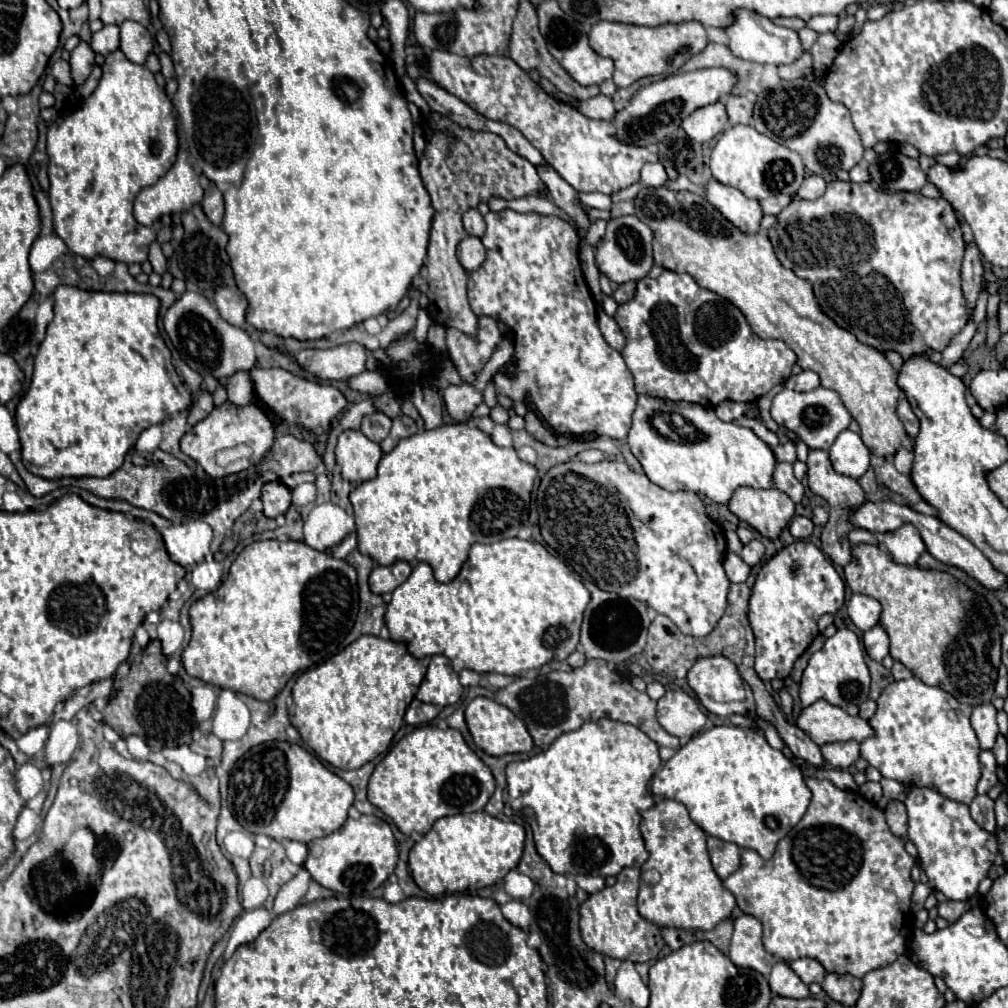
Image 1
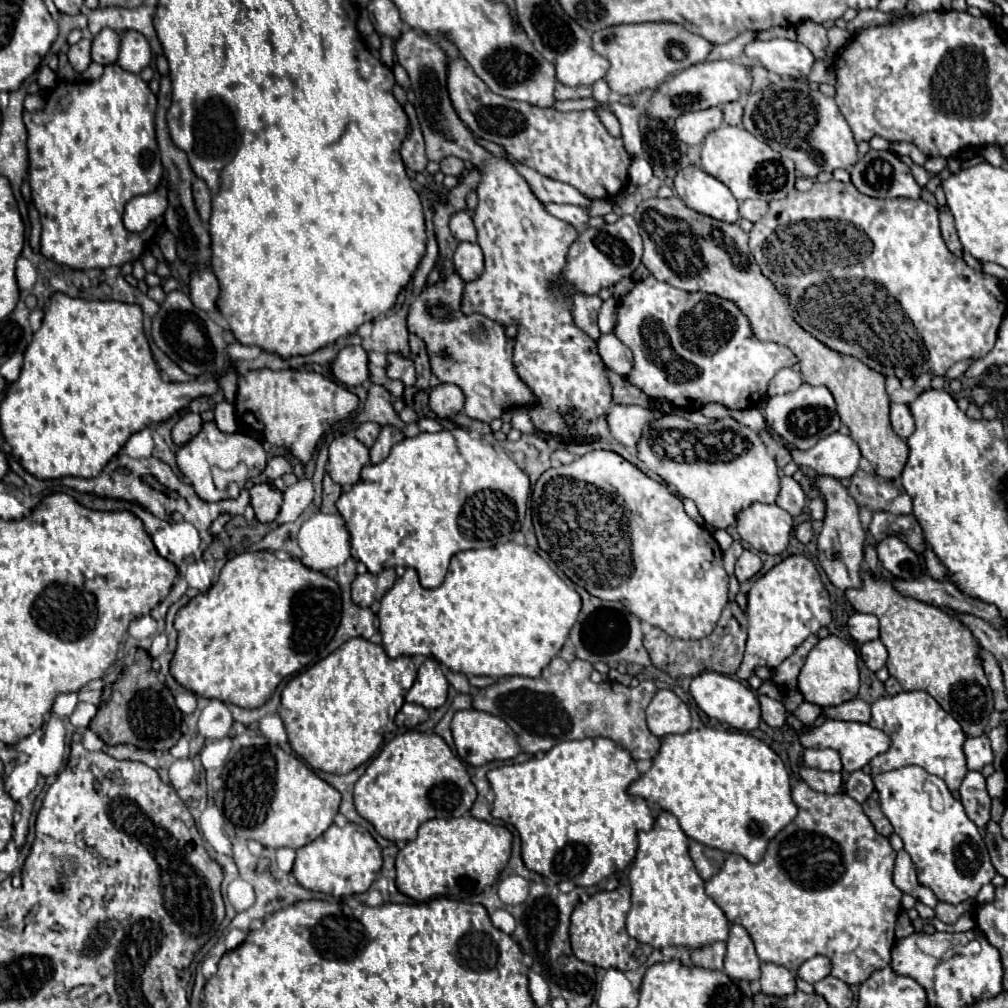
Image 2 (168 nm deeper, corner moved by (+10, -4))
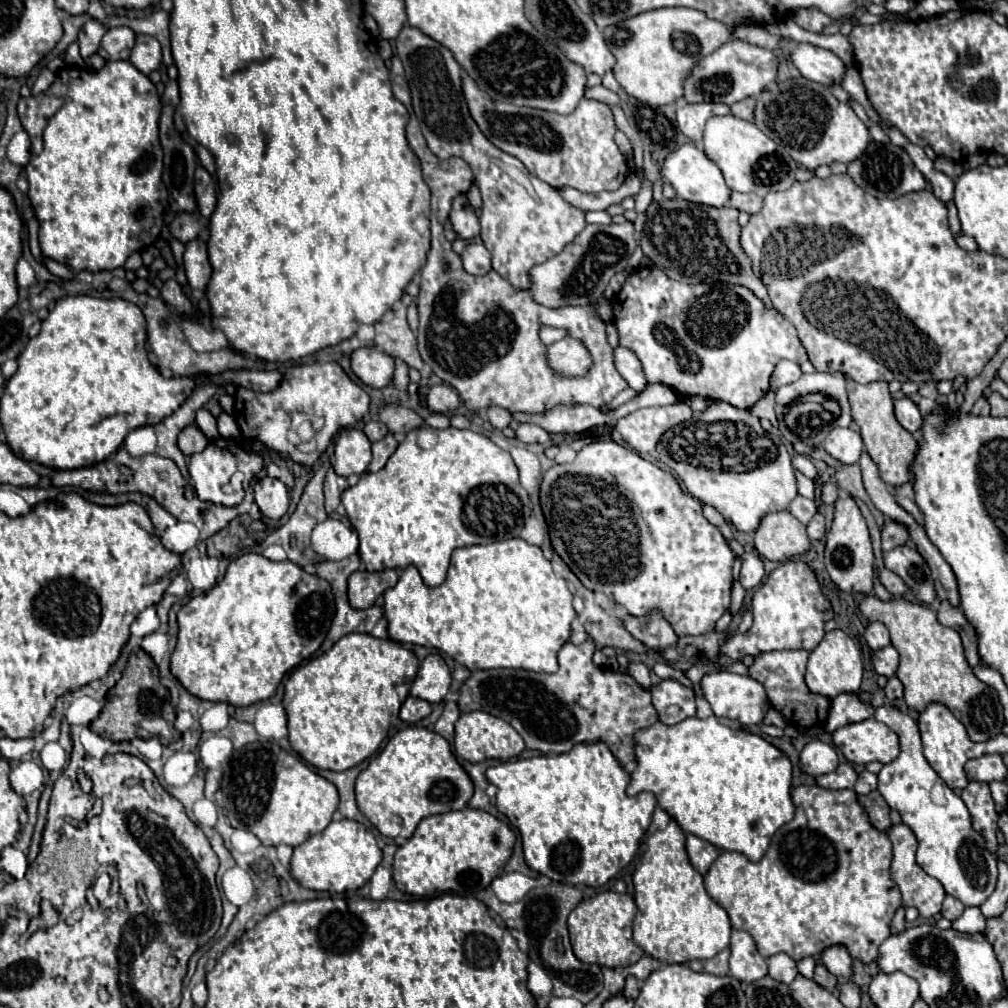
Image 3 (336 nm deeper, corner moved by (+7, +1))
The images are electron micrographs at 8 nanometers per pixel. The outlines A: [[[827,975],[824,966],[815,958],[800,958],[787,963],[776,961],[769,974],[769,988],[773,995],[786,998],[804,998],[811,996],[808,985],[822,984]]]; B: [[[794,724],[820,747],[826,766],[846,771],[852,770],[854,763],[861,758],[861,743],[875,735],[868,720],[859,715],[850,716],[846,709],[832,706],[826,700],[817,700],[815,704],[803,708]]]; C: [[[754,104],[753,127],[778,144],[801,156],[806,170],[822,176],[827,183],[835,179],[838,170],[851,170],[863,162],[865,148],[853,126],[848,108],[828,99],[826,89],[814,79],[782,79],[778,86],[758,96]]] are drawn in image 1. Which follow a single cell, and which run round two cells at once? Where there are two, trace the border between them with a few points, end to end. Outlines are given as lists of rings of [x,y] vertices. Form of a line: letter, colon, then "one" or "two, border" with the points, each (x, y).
A: two, border (789, 963), (789, 967), (807, 985)
B: two, border (860, 743), (849, 739), (822, 743), (819, 746)
C: one

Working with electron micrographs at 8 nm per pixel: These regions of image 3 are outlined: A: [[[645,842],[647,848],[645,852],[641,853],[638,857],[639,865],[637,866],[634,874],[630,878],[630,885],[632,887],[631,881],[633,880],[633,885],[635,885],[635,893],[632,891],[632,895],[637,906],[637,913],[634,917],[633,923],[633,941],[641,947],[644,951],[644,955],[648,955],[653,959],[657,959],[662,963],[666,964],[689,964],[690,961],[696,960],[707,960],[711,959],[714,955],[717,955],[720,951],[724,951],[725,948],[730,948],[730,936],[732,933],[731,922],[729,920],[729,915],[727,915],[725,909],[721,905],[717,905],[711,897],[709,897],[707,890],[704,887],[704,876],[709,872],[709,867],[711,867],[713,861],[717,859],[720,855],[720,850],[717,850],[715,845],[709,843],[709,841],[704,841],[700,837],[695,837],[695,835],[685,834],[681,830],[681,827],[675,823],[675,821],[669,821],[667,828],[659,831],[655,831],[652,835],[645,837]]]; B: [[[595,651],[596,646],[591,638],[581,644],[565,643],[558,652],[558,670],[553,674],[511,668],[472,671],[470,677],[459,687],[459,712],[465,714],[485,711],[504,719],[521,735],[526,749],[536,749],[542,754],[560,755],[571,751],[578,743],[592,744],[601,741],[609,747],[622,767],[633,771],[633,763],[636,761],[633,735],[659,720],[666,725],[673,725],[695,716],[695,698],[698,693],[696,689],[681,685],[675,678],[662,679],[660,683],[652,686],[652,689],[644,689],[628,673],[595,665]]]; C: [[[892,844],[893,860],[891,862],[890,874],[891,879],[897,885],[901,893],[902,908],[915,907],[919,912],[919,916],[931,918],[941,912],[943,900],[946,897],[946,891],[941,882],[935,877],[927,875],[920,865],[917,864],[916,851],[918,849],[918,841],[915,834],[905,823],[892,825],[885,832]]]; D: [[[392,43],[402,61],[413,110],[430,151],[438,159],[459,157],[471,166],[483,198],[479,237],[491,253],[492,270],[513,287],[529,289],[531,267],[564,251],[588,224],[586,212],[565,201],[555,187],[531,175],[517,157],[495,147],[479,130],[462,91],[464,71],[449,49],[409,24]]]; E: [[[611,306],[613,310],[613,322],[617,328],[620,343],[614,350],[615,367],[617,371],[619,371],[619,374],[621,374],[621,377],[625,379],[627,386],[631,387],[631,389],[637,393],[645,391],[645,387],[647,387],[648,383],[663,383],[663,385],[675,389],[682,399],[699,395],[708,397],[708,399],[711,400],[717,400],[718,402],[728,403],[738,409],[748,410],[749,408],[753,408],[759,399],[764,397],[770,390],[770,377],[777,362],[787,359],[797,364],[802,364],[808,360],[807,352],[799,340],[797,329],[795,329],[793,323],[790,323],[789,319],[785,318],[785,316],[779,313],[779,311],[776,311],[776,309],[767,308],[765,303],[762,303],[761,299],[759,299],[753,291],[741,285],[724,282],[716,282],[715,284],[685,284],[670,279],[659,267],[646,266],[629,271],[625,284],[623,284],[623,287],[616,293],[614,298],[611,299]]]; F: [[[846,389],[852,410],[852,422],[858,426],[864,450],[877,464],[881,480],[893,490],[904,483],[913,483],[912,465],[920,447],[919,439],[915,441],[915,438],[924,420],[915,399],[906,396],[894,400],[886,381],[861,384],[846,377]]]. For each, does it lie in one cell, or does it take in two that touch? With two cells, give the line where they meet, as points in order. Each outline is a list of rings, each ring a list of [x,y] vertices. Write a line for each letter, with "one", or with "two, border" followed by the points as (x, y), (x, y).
A: two, border (686, 834), (684, 847), (688, 861), (703, 876)
B: two, border (650, 689), (652, 705), (659, 719)
C: one
D: one
E: two, border (619, 344), (628, 348), (636, 356), (648, 382)
F: two, border (894, 400), (894, 417), (901, 425), (915, 435)

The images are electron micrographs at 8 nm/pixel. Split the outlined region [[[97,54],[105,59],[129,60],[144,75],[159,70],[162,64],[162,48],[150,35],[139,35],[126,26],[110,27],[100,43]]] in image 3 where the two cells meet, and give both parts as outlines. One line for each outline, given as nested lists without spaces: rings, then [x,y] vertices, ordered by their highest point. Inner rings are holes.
[[[126,26],[110,27],[100,43],[97,54],[105,59],[128,60],[136,43],[136,33]]]
[[[150,35],[136,36],[130,59],[132,65],[144,75],[159,70],[162,64],[162,48],[157,39]]]

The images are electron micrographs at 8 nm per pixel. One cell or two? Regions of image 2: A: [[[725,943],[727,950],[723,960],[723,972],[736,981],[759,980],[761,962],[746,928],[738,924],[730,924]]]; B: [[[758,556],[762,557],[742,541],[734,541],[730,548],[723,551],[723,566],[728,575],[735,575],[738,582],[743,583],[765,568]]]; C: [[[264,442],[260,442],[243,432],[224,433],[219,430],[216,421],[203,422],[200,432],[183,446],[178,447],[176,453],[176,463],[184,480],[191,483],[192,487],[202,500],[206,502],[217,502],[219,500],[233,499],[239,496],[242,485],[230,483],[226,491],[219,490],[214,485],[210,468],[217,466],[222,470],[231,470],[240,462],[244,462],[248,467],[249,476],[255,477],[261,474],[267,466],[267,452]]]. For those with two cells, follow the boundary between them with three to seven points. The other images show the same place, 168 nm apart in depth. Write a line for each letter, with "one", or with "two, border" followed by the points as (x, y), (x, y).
A: one
B: two, border (746, 547), (735, 559), (733, 574)
C: one

